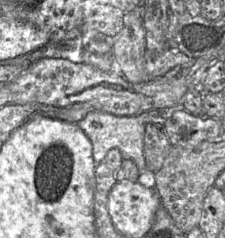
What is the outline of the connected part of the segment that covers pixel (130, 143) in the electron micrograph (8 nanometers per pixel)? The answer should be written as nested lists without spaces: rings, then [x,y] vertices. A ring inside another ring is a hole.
[[[91,110],[77,125],[87,135],[92,144],[92,155],[95,166],[102,163],[109,150],[118,149],[123,159],[134,161],[142,179],[146,179],[149,171],[144,157],[145,117],[147,112],[138,116],[116,116],[106,112]]]

